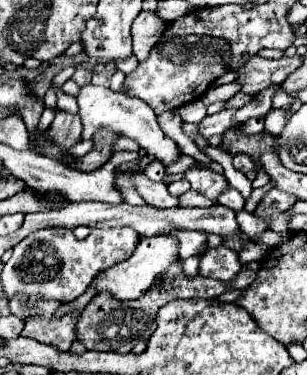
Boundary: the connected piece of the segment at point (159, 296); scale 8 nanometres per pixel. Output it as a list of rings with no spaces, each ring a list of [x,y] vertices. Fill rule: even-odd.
[[[176,261],[172,263],[164,273],[160,273],[154,279],[154,285],[138,299],[132,301],[120,301],[116,297],[112,297],[108,291],[98,293],[84,309],[80,321],[78,321],[78,329],[76,329],[76,337],[82,341],[82,345],[90,351],[114,351],[114,353],[130,353],[134,343],[138,339],[146,339],[150,337],[150,333],[154,333],[156,329],[156,313],[160,307],[164,307],[170,301],[176,299],[212,299],[218,297],[220,293],[234,289],[245,289],[250,286],[256,278],[256,273],[260,268],[262,261],[253,261],[245,266],[238,276],[230,283],[219,281],[218,279],[206,277],[186,277],[182,263]]]

